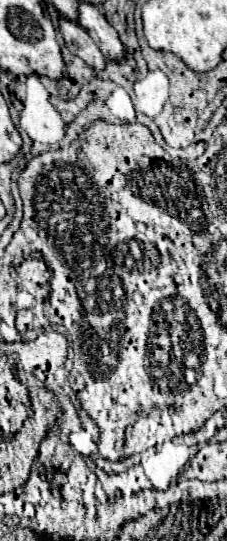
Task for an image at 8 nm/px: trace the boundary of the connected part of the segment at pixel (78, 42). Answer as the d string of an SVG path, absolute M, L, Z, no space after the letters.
M61 19L61 33L65 39L67 49L77 55L79 59L83 59L89 67L93 67L95 71L105 69L105 57L103 53L97 49L95 41L89 37L89 33L85 33L85 29L81 29L77 23L71 23L67 19Z

